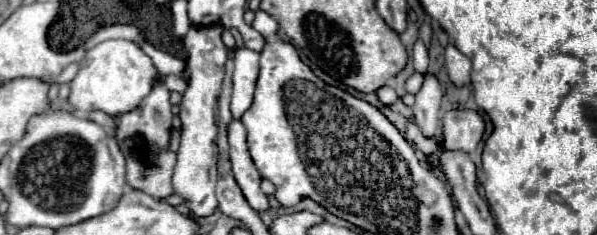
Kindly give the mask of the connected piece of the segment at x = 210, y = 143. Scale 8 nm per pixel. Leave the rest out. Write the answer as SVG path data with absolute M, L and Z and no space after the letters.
M191 26L185 36L185 48L189 52L189 86L183 92L179 104L179 118L183 124L181 144L177 152L177 166L173 174L173 190L183 198L183 204L191 210L193 218L211 216L217 208L215 184L217 184L217 98L221 94L221 82L225 76L227 48L221 40L223 26Z

